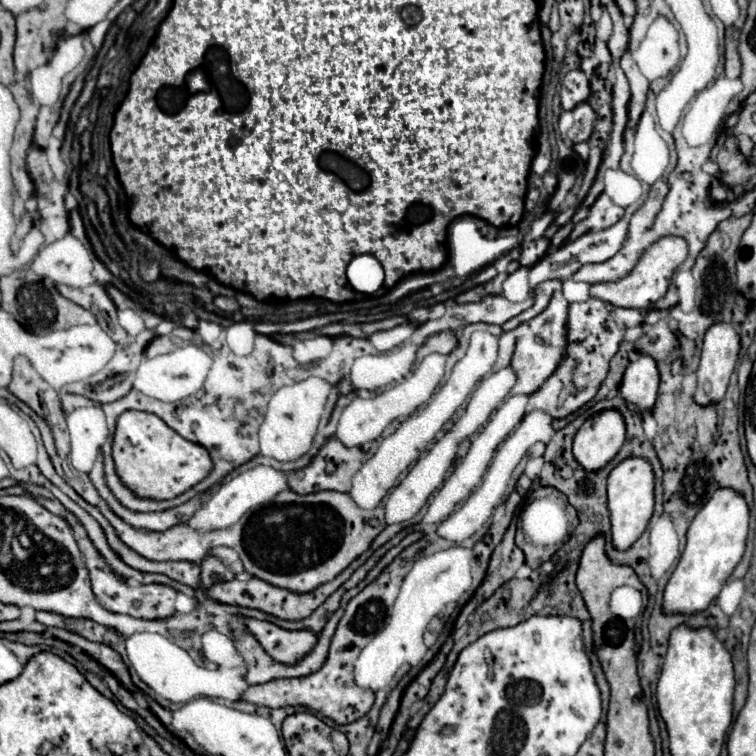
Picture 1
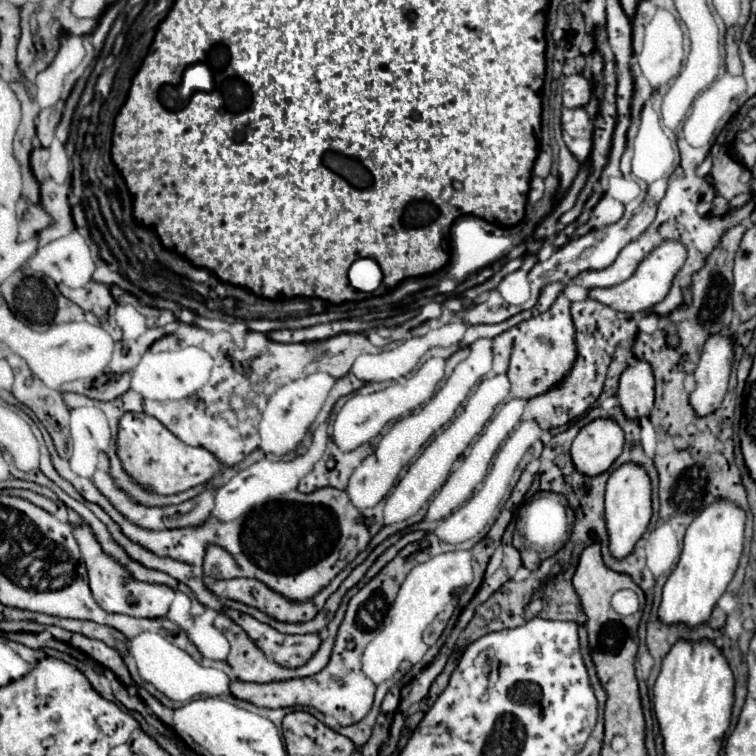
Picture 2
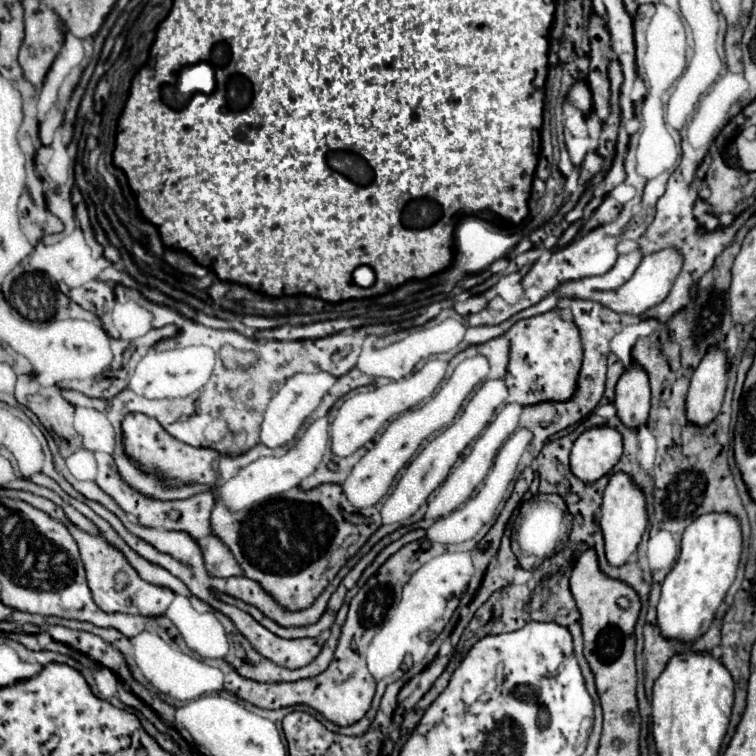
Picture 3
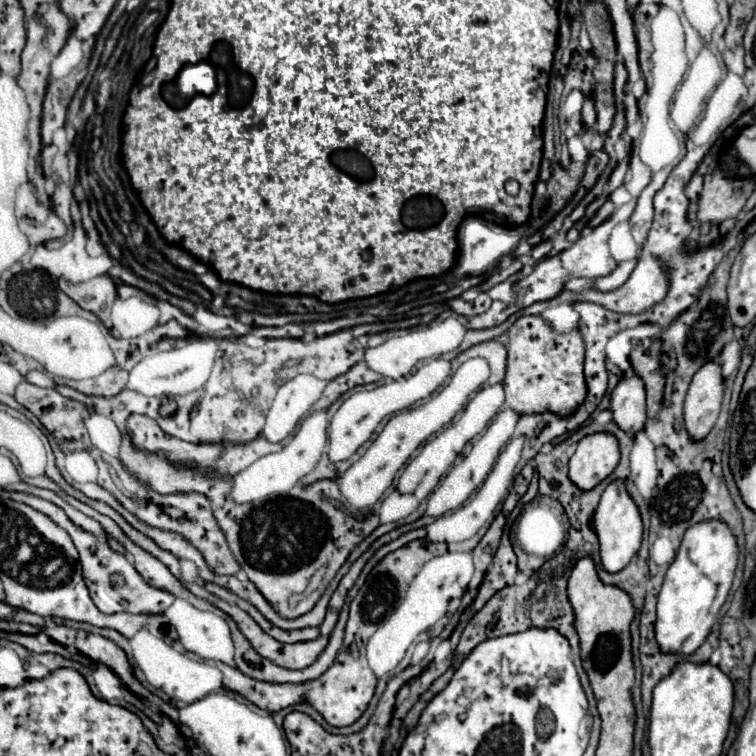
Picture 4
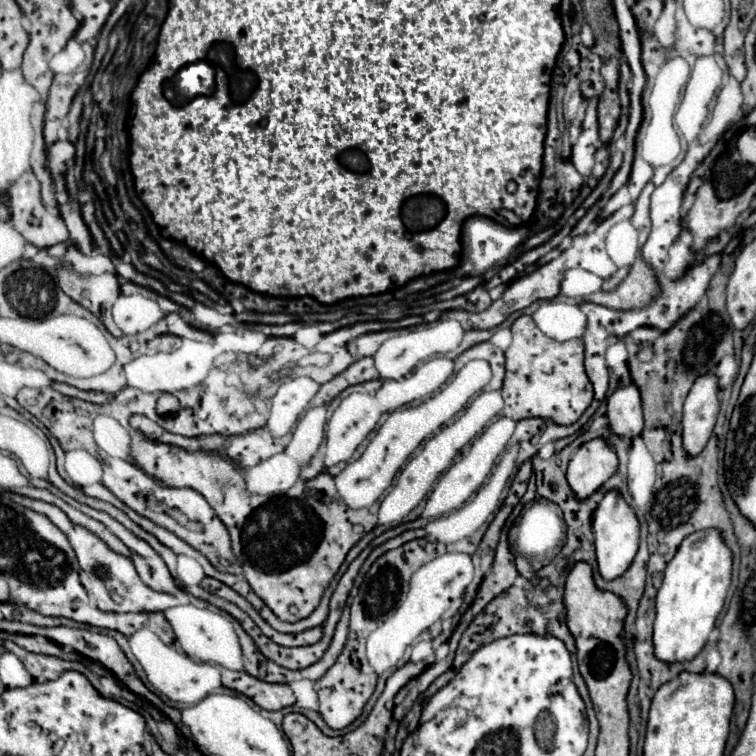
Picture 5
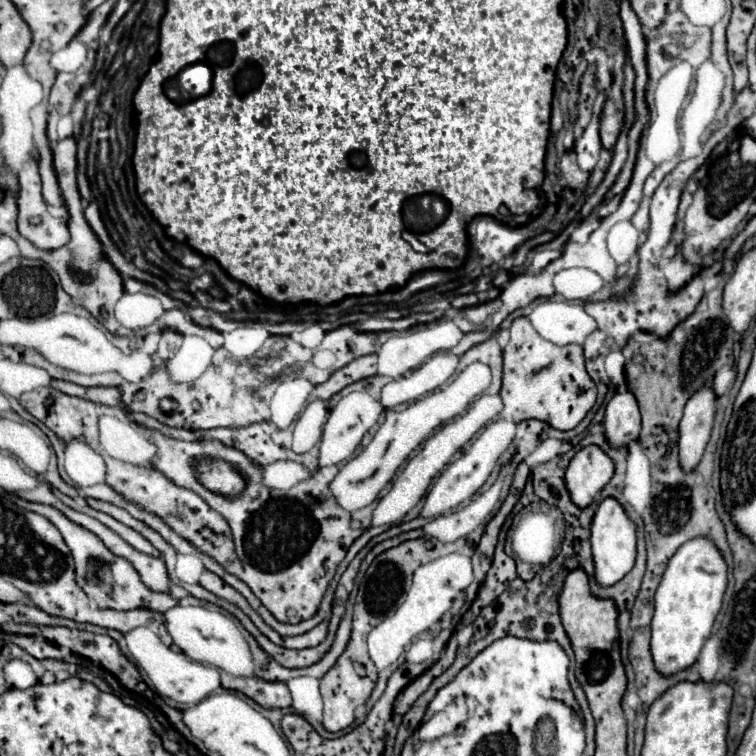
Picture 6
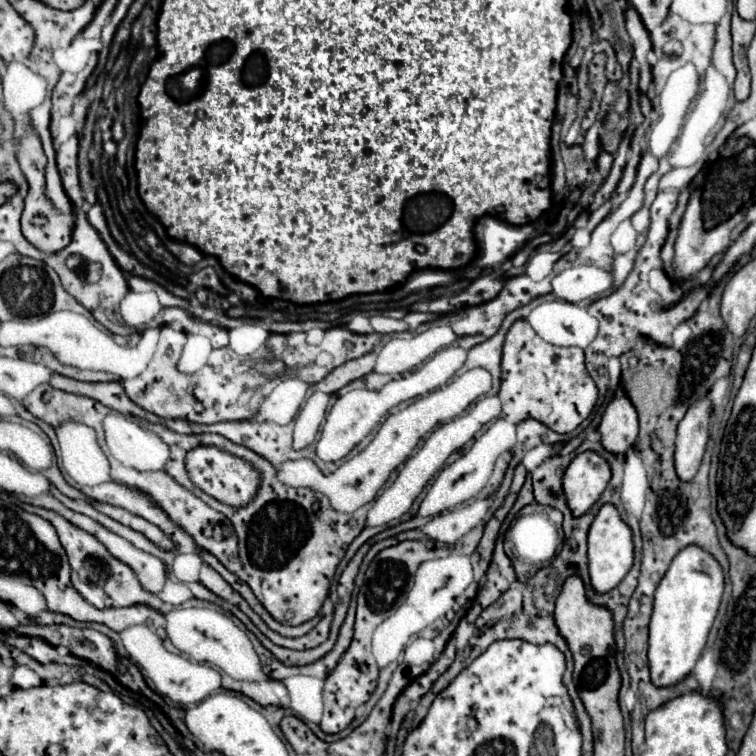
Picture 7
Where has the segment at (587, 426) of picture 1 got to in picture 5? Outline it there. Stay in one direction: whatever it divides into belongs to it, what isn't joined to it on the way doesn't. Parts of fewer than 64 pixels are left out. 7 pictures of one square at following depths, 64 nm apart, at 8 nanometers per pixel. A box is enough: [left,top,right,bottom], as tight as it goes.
[568,438,618,500]

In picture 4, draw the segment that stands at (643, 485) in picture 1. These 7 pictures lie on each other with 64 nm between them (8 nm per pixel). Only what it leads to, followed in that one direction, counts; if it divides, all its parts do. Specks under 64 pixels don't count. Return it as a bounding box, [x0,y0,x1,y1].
[594,480,642,574]

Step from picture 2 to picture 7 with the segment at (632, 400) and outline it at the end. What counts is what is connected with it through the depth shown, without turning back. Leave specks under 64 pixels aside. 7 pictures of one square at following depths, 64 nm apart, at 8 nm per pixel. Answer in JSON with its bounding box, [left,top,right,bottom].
[598,396,638,454]

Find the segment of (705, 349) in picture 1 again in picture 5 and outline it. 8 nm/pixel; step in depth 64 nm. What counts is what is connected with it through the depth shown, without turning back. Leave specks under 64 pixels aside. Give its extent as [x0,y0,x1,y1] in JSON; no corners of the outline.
[682,376,720,456]

